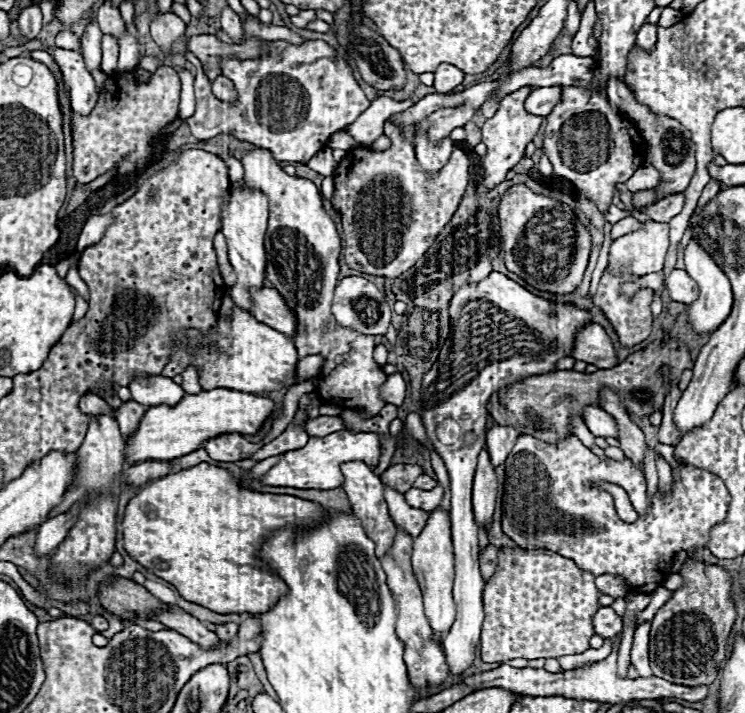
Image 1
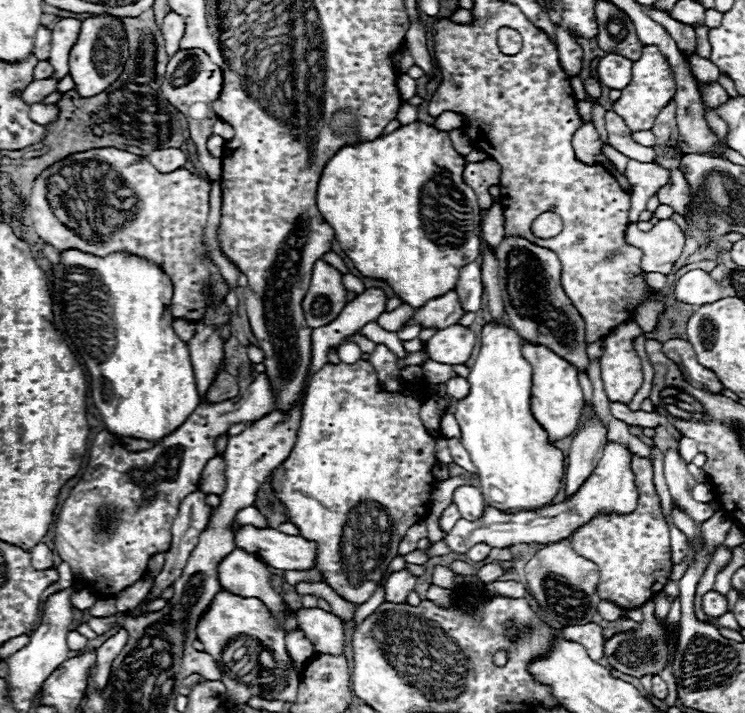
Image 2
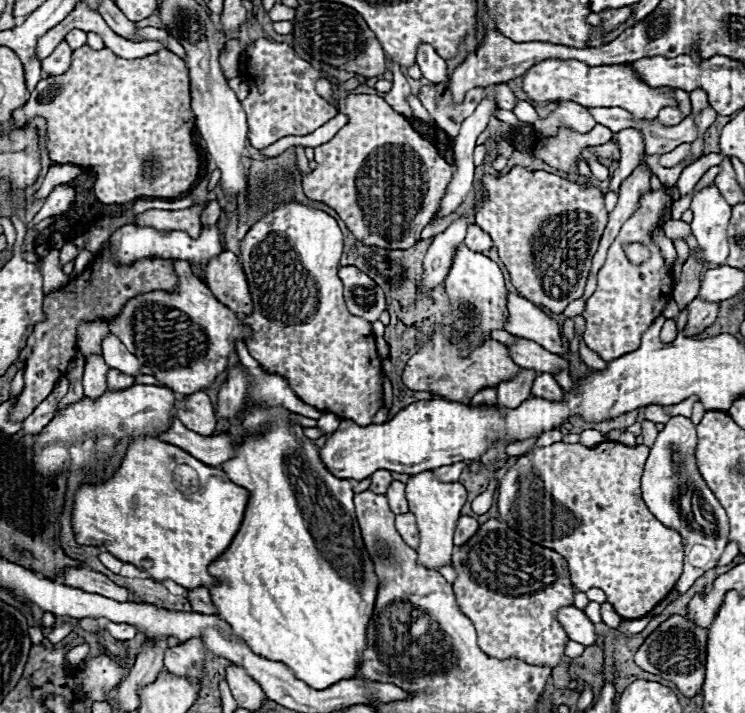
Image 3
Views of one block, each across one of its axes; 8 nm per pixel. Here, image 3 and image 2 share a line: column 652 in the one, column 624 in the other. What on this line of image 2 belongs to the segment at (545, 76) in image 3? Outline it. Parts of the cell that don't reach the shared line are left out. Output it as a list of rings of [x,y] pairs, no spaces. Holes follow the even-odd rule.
[[[654,44],[644,46],[642,58],[636,60],[632,66],[632,82],[628,84],[628,88],[622,90],[622,96],[618,102],[614,102],[612,110],[624,116],[626,124],[632,130],[650,130],[660,110],[674,98],[674,94],[676,94],[676,80],[674,80],[674,72],[666,56]]]

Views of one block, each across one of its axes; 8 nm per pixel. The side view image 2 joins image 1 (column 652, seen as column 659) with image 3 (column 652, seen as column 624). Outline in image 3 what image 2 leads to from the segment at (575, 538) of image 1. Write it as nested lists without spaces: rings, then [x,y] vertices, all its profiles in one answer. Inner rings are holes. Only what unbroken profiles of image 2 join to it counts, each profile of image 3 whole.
[[[554,442],[520,456],[500,480],[500,520],[526,540],[562,554],[568,560],[576,590],[602,588],[616,614],[624,620],[636,620],[654,610],[654,606],[674,590],[682,574],[684,540],[680,532],[660,524],[642,500],[640,480],[646,460],[648,448],[644,444],[630,448],[618,442],[602,442],[596,448],[586,448],[582,444]]]

